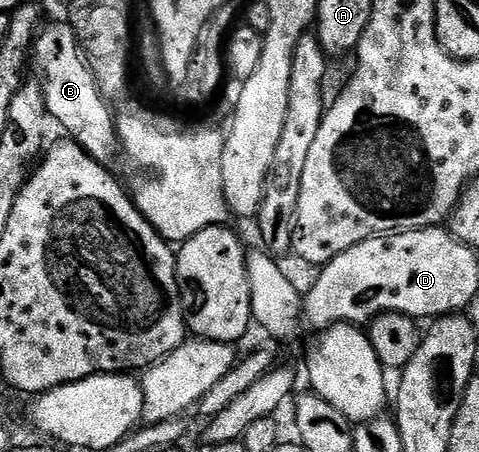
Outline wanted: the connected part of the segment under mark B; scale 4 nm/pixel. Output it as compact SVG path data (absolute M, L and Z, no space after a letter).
M68 22L61 24L46 23L37 34L31 53L31 68L37 71L45 95L45 110L66 128L68 139L100 164L112 165L112 160L119 156L119 141L115 116L109 113L105 100L101 97L102 89L96 75L89 69L85 53L77 40L75 30Z

